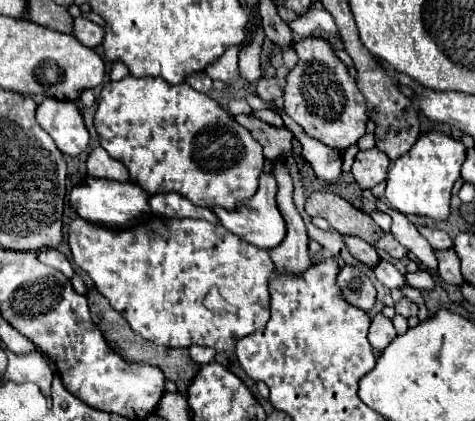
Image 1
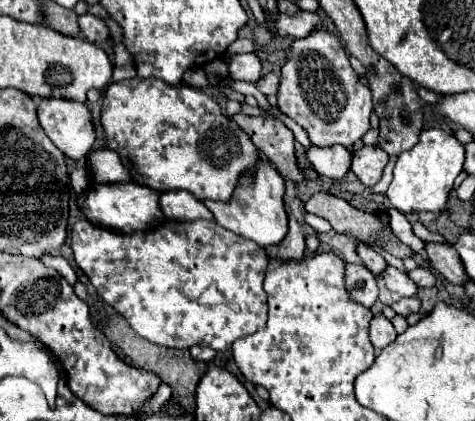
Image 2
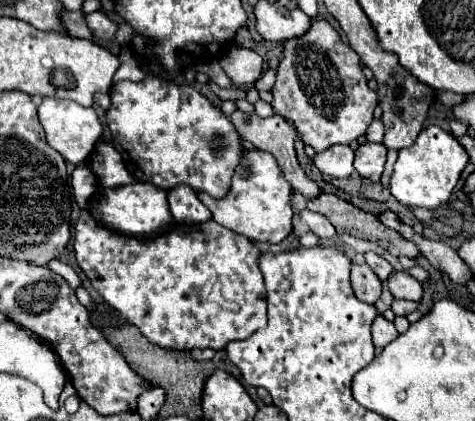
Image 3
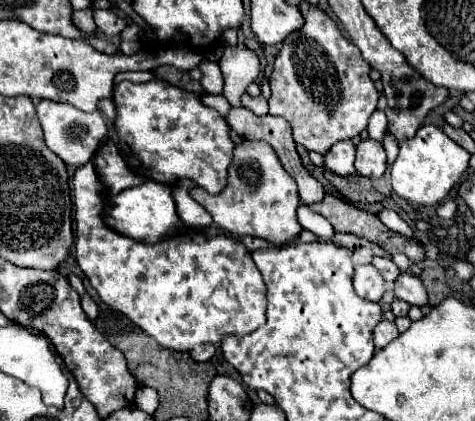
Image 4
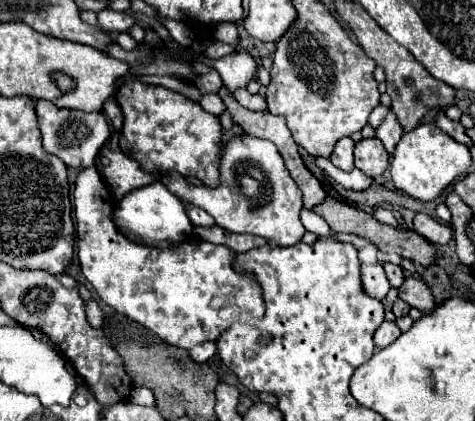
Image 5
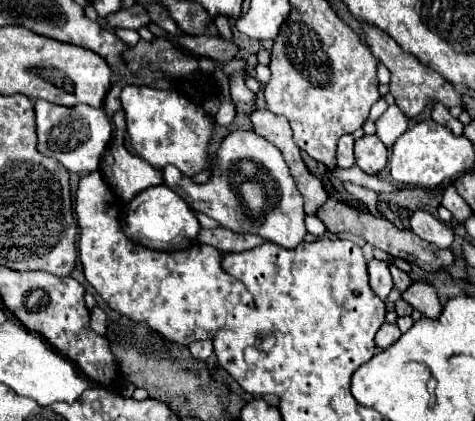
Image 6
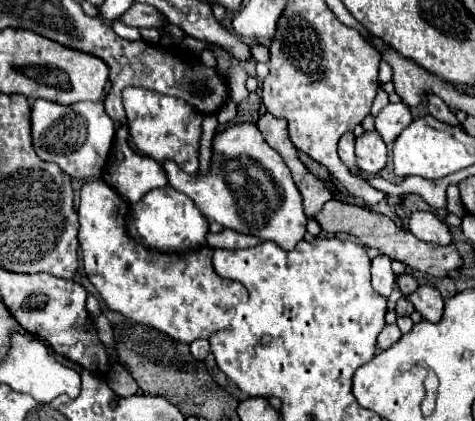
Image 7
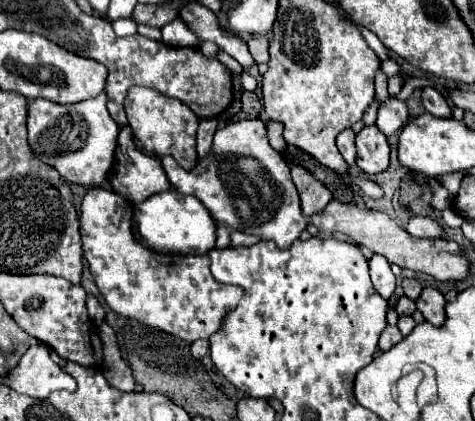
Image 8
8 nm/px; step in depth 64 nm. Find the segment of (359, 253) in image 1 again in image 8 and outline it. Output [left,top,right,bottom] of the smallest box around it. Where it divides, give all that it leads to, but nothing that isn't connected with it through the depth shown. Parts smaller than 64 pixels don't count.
[402,278,422,300]

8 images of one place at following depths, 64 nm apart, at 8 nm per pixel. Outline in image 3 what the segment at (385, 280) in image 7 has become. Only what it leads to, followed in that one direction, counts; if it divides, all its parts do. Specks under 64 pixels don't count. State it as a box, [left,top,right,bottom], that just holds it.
[350,264,382,304]

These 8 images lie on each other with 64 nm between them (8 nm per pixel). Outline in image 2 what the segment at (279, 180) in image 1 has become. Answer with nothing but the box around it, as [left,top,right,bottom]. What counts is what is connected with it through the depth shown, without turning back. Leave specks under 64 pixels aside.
[266,202,306,262]

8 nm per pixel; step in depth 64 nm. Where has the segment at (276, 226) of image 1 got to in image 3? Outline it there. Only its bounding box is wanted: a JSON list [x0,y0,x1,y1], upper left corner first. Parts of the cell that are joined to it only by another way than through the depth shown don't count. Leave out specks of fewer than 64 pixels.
[198,150,292,244]

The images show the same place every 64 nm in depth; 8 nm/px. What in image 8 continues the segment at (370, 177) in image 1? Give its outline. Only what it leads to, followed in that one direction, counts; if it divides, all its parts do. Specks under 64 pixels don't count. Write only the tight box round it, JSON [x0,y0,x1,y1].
[356,128,390,174]

